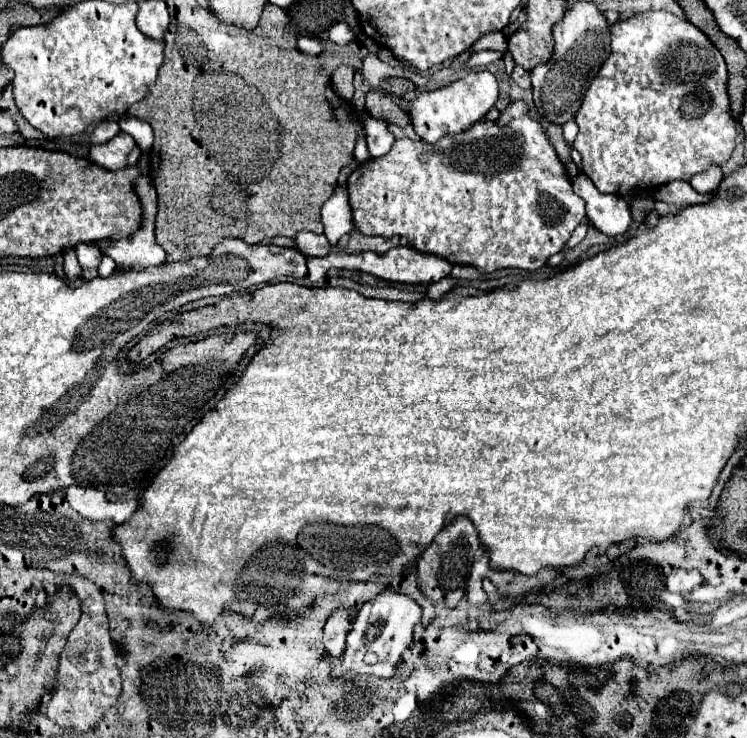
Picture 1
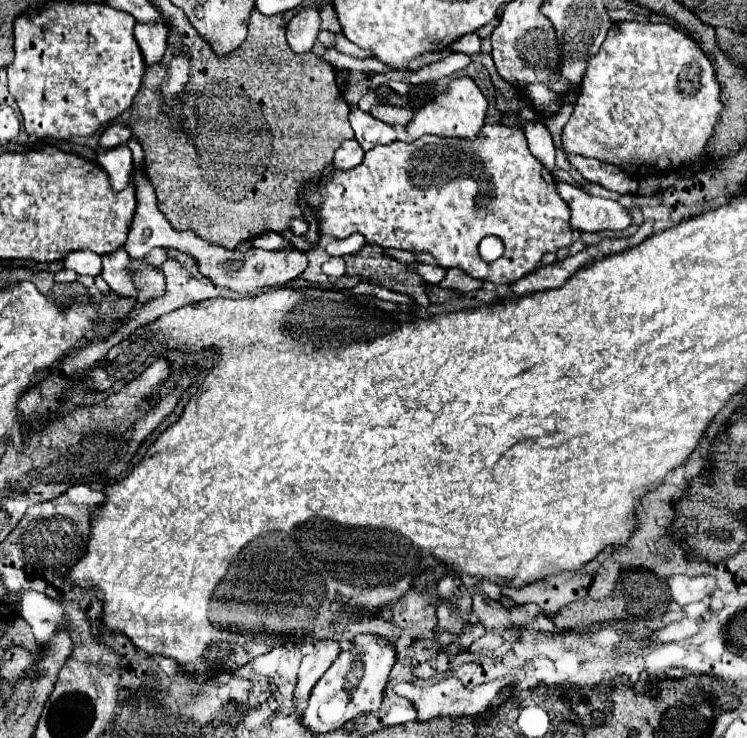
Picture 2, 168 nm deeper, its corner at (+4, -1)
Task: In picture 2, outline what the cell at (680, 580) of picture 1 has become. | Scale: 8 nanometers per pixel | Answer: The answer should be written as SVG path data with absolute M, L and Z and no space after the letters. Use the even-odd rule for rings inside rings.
M674 575L668 579L668 587L672 593L672 599L678 605L688 605L692 601L700 601L708 595L714 593L716 589L716 579L706 575L706 577L686 577L686 575Z

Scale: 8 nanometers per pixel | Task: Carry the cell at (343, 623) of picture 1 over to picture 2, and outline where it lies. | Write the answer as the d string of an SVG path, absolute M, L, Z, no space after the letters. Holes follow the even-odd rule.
M314 641L312 643L312 649L304 655L300 671L298 671L298 683L294 689L296 707L300 707L304 699L308 699L312 687L328 671L328 667L334 663L338 653L340 653L340 647L336 641Z

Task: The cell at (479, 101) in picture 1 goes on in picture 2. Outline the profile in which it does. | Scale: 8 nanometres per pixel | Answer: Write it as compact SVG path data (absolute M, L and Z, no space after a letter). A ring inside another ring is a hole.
M458 77L448 85L446 93L438 95L436 99L432 99L424 107L420 107L406 129L412 139L418 139L422 135L474 139L476 133L480 133L480 129L484 125L486 109L488 109L488 101L482 95L482 91L476 87L476 83L470 77Z

